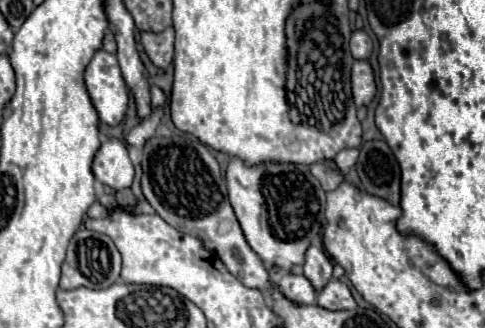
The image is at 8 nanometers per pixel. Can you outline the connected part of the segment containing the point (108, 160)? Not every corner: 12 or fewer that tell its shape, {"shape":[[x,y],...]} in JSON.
{"shape":[[117,138],[103,140],[93,176],[123,190],[133,182],[133,164]]}

